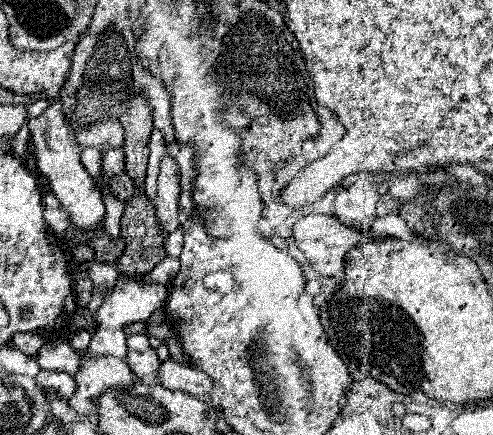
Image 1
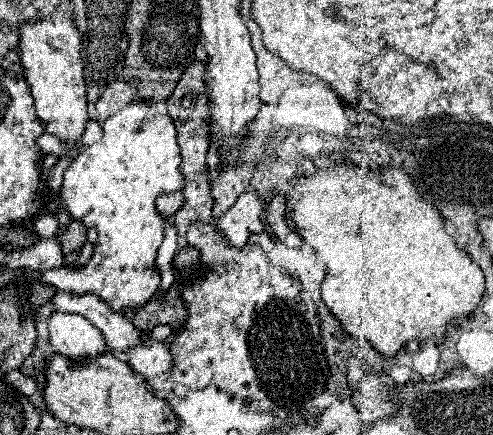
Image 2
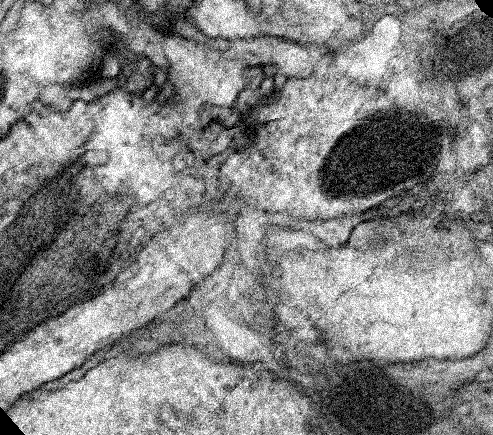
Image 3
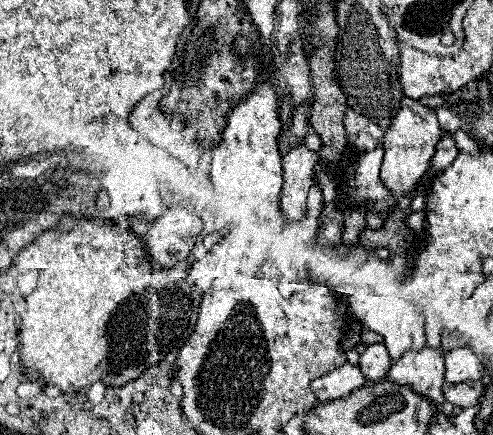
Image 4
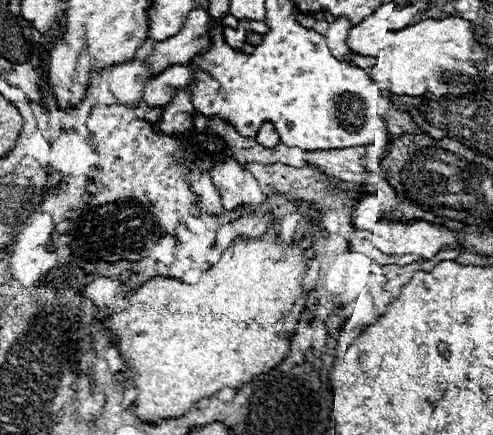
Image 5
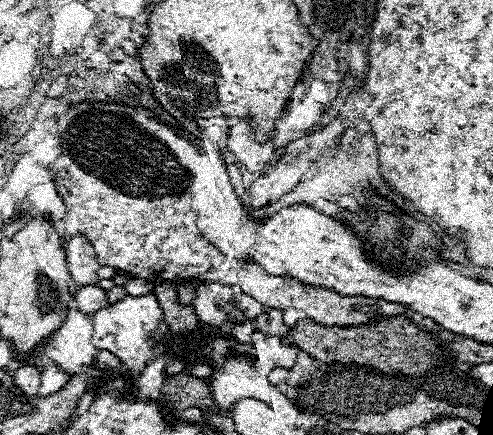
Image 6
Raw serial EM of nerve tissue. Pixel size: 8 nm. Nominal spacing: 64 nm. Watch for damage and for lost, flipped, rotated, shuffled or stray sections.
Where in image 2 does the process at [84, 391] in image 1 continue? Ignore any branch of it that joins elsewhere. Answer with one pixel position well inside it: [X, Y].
[71, 336]

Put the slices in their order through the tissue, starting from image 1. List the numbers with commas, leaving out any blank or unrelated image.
1, 4, 6, 3, 2, 5

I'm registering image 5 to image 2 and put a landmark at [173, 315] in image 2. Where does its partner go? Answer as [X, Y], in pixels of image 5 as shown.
[163, 118]

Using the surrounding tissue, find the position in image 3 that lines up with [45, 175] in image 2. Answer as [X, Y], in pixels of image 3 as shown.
[72, 93]

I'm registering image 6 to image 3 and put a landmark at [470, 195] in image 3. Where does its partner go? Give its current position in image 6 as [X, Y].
[115, 65]

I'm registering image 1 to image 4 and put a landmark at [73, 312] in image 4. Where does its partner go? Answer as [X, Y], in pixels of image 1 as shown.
[443, 314]

